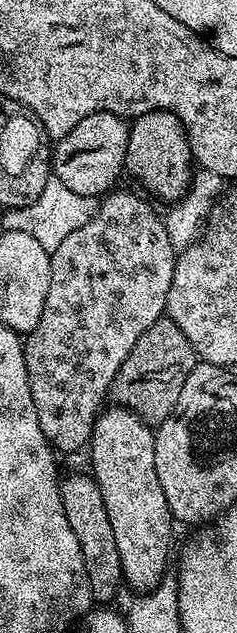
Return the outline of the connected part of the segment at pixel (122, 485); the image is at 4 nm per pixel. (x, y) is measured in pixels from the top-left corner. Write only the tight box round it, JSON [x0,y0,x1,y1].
[89,405,173,595]

